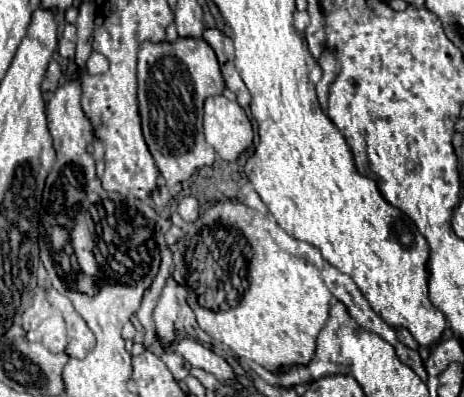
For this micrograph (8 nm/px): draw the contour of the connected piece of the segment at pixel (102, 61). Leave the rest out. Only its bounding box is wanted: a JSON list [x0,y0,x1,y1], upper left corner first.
[87,52,109,74]

